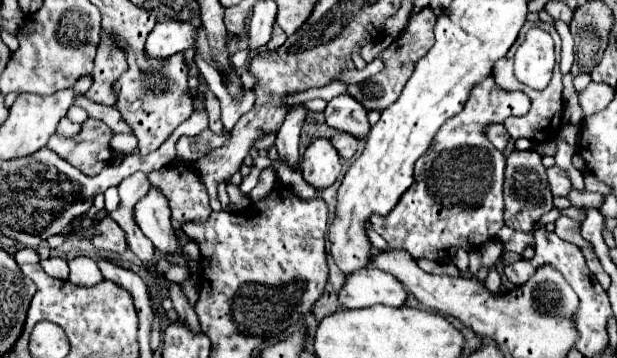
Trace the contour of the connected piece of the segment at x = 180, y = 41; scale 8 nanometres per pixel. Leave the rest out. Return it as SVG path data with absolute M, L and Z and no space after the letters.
M158 21L154 31L148 35L146 51L150 57L166 59L174 53L182 53L194 47L198 41L198 29L190 21Z

